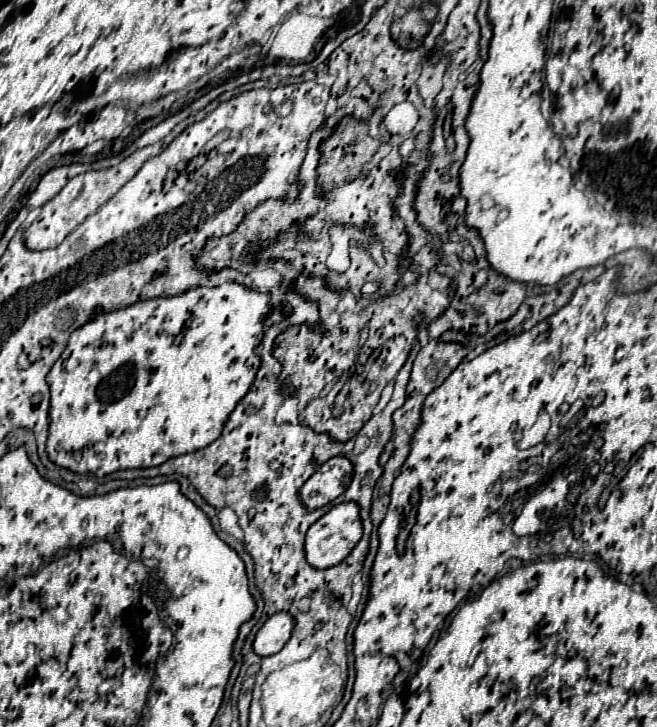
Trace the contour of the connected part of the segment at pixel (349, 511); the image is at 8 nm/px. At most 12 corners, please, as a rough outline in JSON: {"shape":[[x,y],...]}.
{"shape":[[340,503],[306,533],[316,569],[338,565],[360,541],[356,503]]}

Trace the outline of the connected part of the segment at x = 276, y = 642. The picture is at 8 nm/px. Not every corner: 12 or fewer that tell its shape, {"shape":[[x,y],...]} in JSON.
{"shape":[[288,611],[268,617],[256,633],[260,657],[288,643],[296,621]]}

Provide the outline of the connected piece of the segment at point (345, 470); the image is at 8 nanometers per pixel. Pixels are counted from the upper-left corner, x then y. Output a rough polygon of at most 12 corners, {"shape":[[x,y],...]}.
{"shape":[[332,457],[304,483],[300,497],[318,509],[350,485],[352,461]]}

